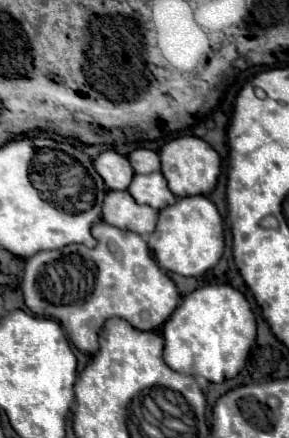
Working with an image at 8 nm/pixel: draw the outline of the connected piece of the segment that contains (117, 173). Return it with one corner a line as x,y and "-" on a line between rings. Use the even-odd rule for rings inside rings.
103,151
95,159
95,169
103,177
109,189
127,189
135,171
131,169
131,163
127,157
115,153
115,151

